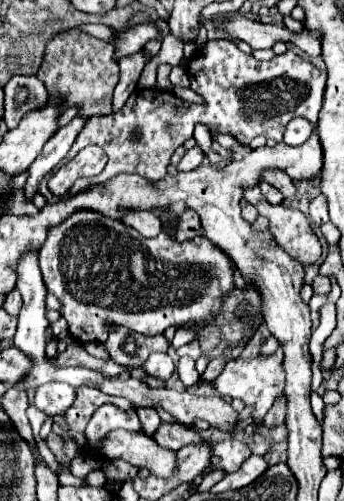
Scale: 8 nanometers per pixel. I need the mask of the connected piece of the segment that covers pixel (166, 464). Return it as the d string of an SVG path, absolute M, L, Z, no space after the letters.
M113 430L103 438L99 454L105 460L125 460L133 466L147 468L151 474L169 478L175 474L175 452L161 448L153 438L129 430Z

